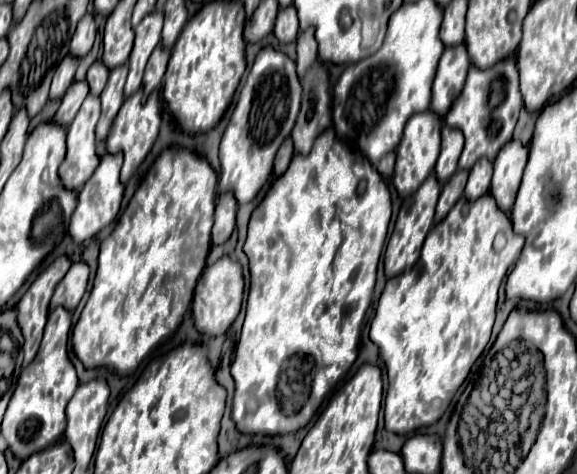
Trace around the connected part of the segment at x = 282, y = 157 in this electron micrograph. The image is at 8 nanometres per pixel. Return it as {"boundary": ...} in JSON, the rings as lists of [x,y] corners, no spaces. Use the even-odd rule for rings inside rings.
{"boundary":[[[287,137],[287,139],[281,143],[281,147],[279,147],[277,155],[275,155],[275,165],[273,165],[275,175],[283,175],[283,173],[285,173],[285,169],[289,167],[291,157],[293,157],[293,143],[291,143],[291,139]]]}

